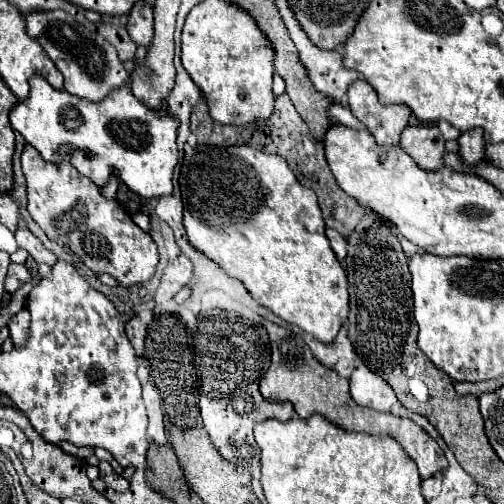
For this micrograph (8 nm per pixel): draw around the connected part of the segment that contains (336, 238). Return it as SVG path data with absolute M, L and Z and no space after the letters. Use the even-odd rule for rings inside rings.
M326 230L326 236L328 236L328 240L330 240L330 244L332 244L332 250L336 252L336 256L340 258L340 260L344 260L346 258L346 238L338 232L338 230Z

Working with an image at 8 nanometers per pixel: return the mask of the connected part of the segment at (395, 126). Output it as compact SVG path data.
M358 78L358 82L352 82L352 86L348 88L348 104L352 114L370 130L376 142L384 146L398 144L400 132L406 128L412 114L408 106L384 106L378 100L376 90L372 90L372 86L364 82L364 78Z

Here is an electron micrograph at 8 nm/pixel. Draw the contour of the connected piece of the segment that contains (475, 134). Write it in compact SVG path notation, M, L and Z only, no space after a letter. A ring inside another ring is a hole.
M466 130L462 132L462 136L458 138L460 150L458 154L464 158L466 164L476 164L484 158L484 138L482 138L482 130Z

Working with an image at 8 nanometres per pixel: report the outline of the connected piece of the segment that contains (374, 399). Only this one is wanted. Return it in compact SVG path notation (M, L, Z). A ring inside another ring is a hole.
M358 366L350 376L350 396L356 404L378 412L390 412L398 402L394 390L366 366Z

